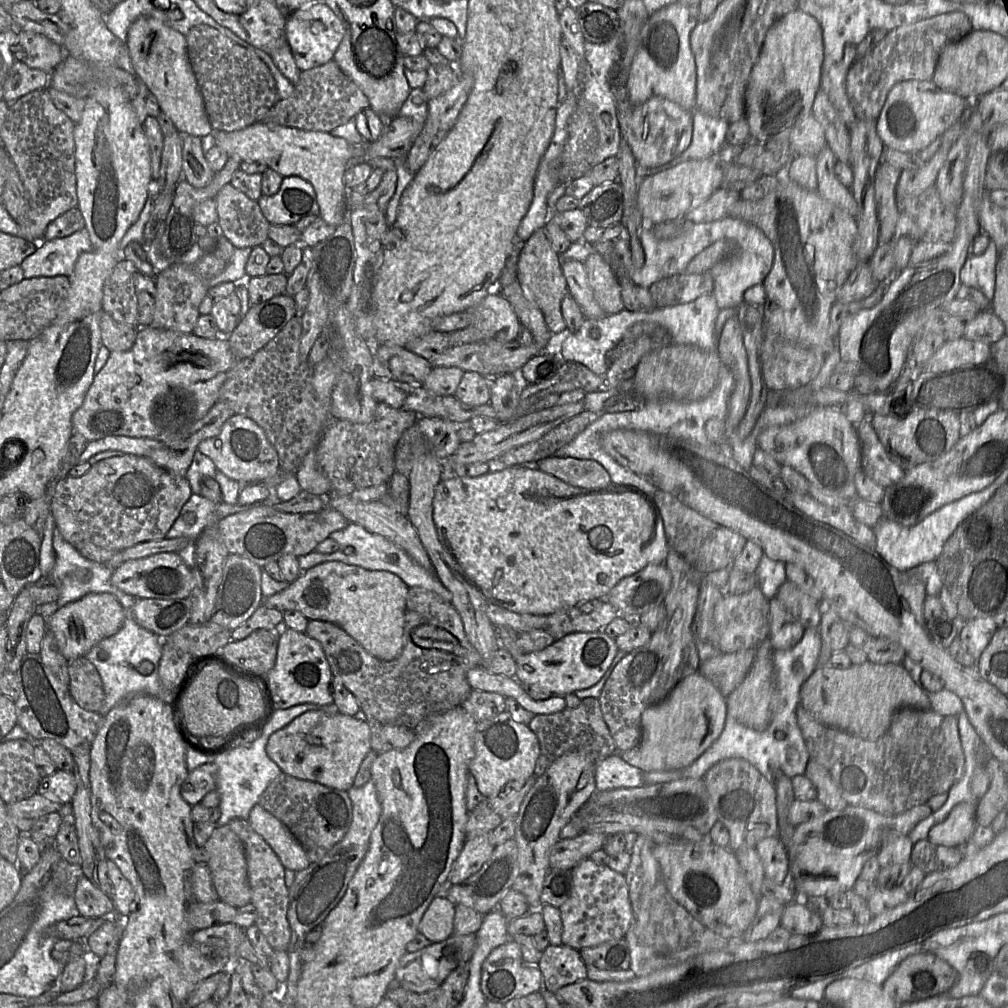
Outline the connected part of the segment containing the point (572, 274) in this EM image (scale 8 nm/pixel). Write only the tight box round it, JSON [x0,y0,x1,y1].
[561,260,607,319]

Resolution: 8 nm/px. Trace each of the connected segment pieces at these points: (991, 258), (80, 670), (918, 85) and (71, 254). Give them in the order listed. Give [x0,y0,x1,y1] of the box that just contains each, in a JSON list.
[[961,240,1000,301],[68,656,105,712],[876,78,976,152],[19,228,94,278]]

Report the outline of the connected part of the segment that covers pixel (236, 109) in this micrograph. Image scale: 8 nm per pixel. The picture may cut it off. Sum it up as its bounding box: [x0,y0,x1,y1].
[186,25,281,132]

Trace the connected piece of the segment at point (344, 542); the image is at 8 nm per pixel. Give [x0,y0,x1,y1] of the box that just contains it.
[297,523,452,603]

